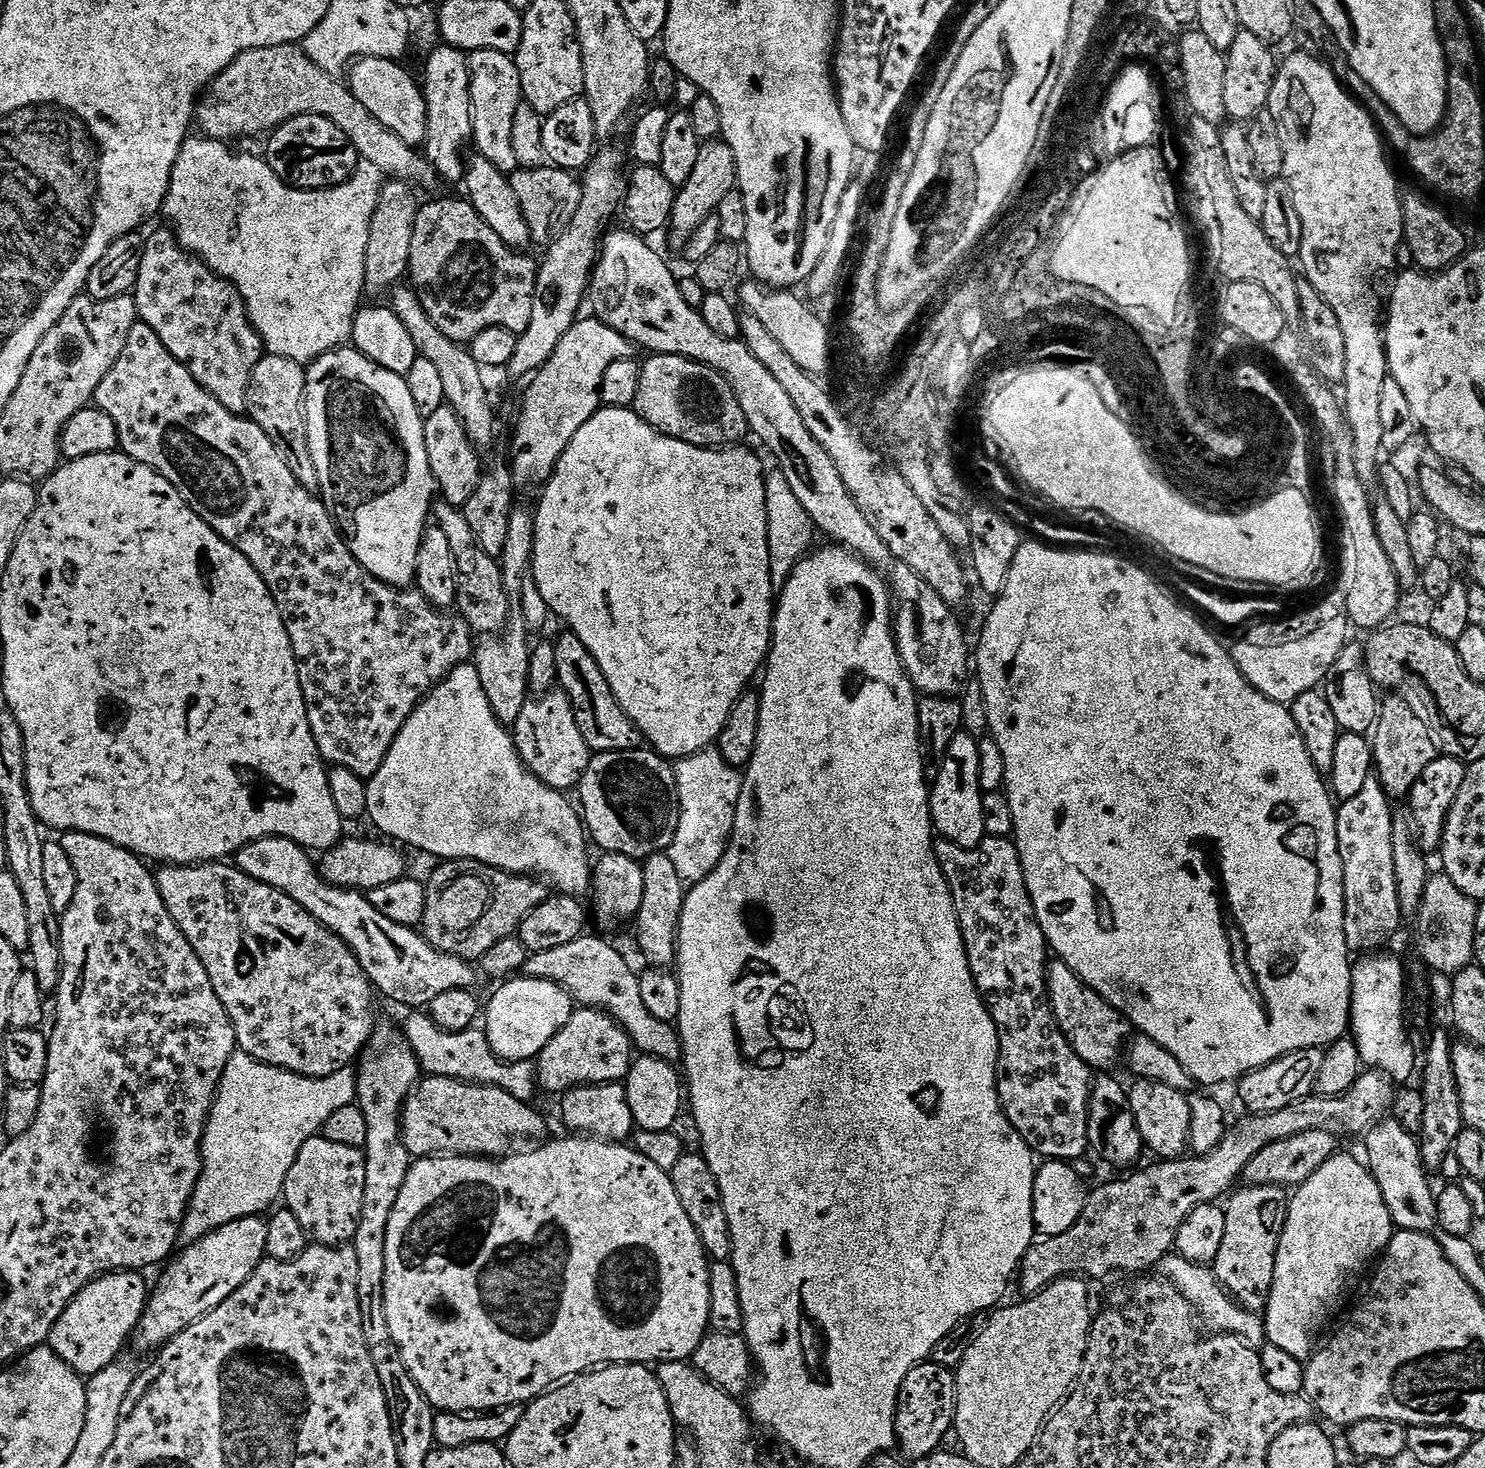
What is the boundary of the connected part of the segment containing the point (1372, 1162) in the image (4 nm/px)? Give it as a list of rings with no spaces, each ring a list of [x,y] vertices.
[[[1387,1116],[1365,1133],[1364,1142],[1366,1163],[1382,1190],[1393,1225],[1401,1231],[1431,1233],[1437,1227],[1437,1206],[1434,1188],[1426,1176],[1428,1170],[1421,1160],[1419,1139]]]

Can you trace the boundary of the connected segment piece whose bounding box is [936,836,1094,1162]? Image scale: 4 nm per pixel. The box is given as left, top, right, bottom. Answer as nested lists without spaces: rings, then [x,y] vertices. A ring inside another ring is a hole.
[[[985,836],[977,848],[967,849],[940,838],[936,840],[936,857],[954,898],[954,910],[958,914],[976,988],[998,1030],[1000,1053],[996,1067],[996,1089],[1000,1110],[1037,1157],[1077,1162],[1083,1158],[1084,1152],[1089,1151],[1088,1103],[1092,1097],[1094,1072],[1070,1046],[1064,1032],[1056,1024],[1052,1006],[1048,1002],[1048,939],[1036,920],[1016,845],[1011,839]]]

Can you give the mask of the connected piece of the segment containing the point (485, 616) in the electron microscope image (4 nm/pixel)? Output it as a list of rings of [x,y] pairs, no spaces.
[[[437,503],[434,508],[435,527],[441,528],[450,541],[450,551],[454,554],[454,563],[458,566],[458,594],[455,607],[459,615],[464,617],[473,633],[484,638],[491,638],[504,631],[514,612],[514,604],[504,585],[500,561],[497,557],[486,554],[482,546],[478,546],[478,538],[474,538],[474,530],[470,530],[470,522],[466,522],[463,511],[453,504]]]

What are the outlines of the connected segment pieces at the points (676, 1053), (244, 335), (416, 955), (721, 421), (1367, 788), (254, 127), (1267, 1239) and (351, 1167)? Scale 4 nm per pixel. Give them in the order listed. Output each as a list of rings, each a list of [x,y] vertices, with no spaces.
[[[585,934],[557,949],[531,953],[523,966],[529,979],[548,980],[567,990],[581,1007],[599,1008],[623,1026],[633,1047],[646,1056],[656,1056],[671,1064],[683,1059],[679,1031],[675,1025],[659,1021],[651,1014],[642,999],[639,975],[629,962],[610,943],[598,936]]]
[[[171,231],[156,232],[150,235],[144,242],[144,253],[142,254],[142,266],[138,266],[138,278],[136,279],[136,287],[134,289],[136,298],[136,315],[143,323],[150,326],[150,330],[154,330],[154,334],[158,334],[158,338],[162,338],[162,346],[166,346],[166,350],[170,350],[170,354],[174,354],[174,358],[178,358],[178,362],[182,362],[182,366],[186,366],[186,370],[190,370],[193,378],[199,382],[206,391],[208,391],[215,400],[222,402],[222,406],[226,406],[226,410],[231,412],[247,413],[246,406],[246,390],[250,386],[250,374],[254,374],[254,366],[258,366],[258,362],[266,354],[264,344],[260,340],[260,336],[254,330],[254,326],[248,320],[248,311],[244,305],[244,299],[240,296],[240,291],[235,284],[231,284],[229,280],[224,280],[217,276],[215,272],[208,269],[208,265],[200,260],[197,256],[181,248],[176,243],[176,237]]]
[[[271,836],[250,842],[236,853],[234,864],[250,878],[266,886],[274,886],[274,890],[286,894],[286,898],[294,898],[294,902],[298,902],[306,914],[342,938],[381,997],[384,995],[396,1004],[405,1004],[408,1010],[424,1010],[430,1002],[434,1002],[434,998],[438,998],[438,994],[477,987],[478,968],[473,961],[430,946],[428,939],[416,928],[390,922],[390,918],[378,914],[378,910],[370,906],[365,893],[326,882],[317,861],[311,858],[309,849],[300,844],[281,836]]]
[[[652,354],[647,358],[640,365],[634,411],[651,428],[675,440],[717,450],[739,445],[740,439],[749,435],[746,414],[742,414],[742,406],[738,406],[738,398],[722,374],[687,356]]]
[[[1373,774],[1366,778],[1361,793],[1354,794],[1353,798],[1343,801],[1336,813],[1336,829],[1338,830],[1339,856],[1343,864],[1344,890],[1344,918],[1343,929],[1346,930],[1346,944],[1349,953],[1370,954],[1380,949],[1398,930],[1404,917],[1398,902],[1397,886],[1394,882],[1393,834],[1394,810],[1391,808],[1381,782]]]
[[[295,44],[243,52],[203,93],[196,109],[195,123],[198,128],[200,124],[204,131],[201,133],[207,139],[233,142],[243,136],[256,136],[259,132],[271,134],[296,116],[321,116],[334,122],[334,126],[350,138],[361,161],[378,166],[378,170],[393,181],[403,181],[411,186],[437,183],[434,166],[423,151],[386,130],[386,126],[354,98],[345,81],[343,84],[333,73],[314,66],[303,47]]]
[[[1277,1184],[1261,1188],[1244,1186],[1241,1189],[1241,1192],[1233,1191],[1226,1200],[1226,1234],[1222,1238],[1222,1250],[1218,1250],[1214,1271],[1217,1282],[1237,1304],[1248,1312],[1260,1314],[1268,1304],[1270,1286],[1274,1282],[1276,1251],[1286,1222],[1290,1196]]]
[[[317,1134],[311,1136],[298,1150],[298,1158],[294,1158],[294,1166],[290,1166],[290,1174],[286,1174],[283,1203],[302,1222],[302,1230],[306,1230],[312,1244],[325,1244],[331,1248],[351,1245],[354,1234],[358,1230],[358,1218],[362,1218],[362,1194],[366,1191],[366,1162],[361,1149],[350,1146],[338,1146],[338,1142],[330,1142]]]

